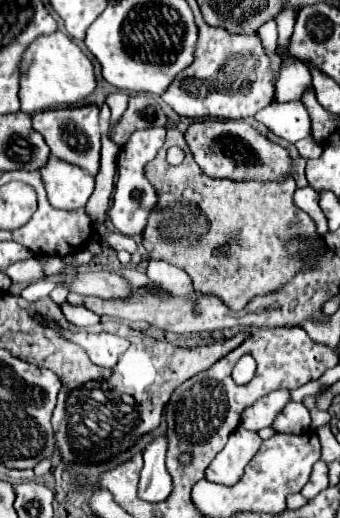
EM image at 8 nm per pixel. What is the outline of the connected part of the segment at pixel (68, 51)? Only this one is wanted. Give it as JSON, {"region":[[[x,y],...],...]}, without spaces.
{"region":[[[62,32],[42,36],[32,42],[22,56],[22,78],[20,78],[20,102],[22,112],[36,114],[50,108],[66,108],[78,104],[96,90],[94,66],[88,56]]]}

